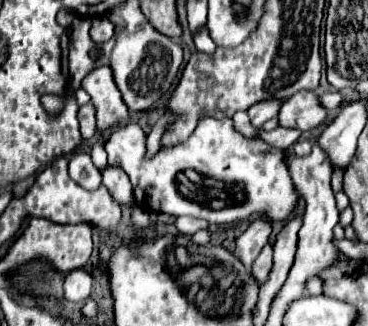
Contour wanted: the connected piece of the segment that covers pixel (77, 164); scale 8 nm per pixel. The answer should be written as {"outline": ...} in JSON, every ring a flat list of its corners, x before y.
{"outline":[[81,150,69,158,69,176,87,190,97,190,101,186,101,172,93,166,89,154]]}

